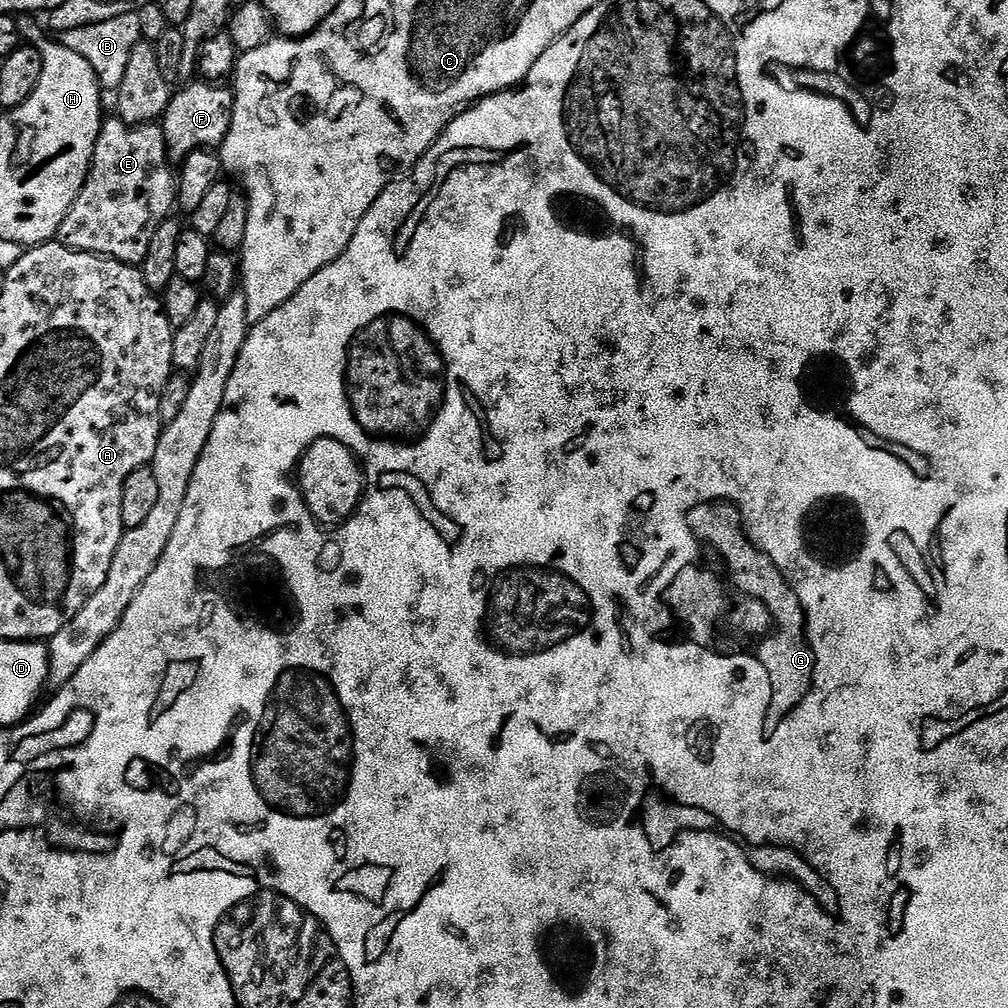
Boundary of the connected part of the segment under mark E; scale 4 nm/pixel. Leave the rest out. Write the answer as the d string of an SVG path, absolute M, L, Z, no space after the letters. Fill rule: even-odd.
M108 118L100 125L88 177L78 198L74 198L74 206L70 206L70 214L66 214L62 222L58 240L75 252L92 252L109 260L139 266L146 258L146 250L158 226L162 226L162 222L173 215L177 204L178 176L173 161L168 158L166 138L159 123L128 124L119 118Z

